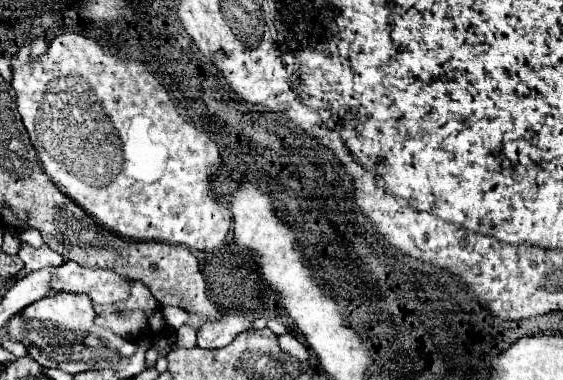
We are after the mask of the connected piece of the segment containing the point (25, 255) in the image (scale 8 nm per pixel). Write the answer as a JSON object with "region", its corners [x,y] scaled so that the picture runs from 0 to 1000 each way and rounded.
{"region":[[[39,642],[36,663],[32,663],[32,679],[43,689],[43,705],[46,711],[71,711],[78,700],[103,700],[114,689],[114,679],[89,658],[85,647],[75,647],[75,653],[60,653],[53,642]]]}

